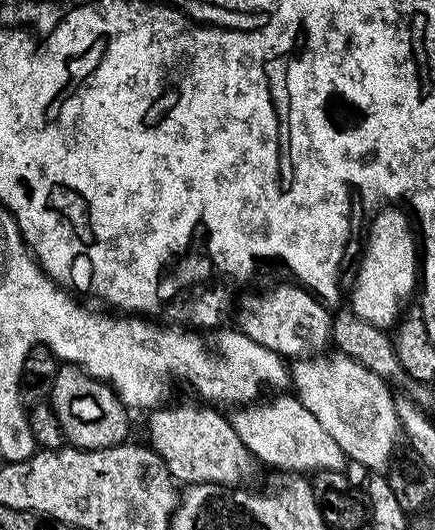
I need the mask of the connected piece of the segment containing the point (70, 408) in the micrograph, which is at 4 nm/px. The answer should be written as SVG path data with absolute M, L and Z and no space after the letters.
M59 364L48 405L56 419L60 419L67 442L78 449L110 448L129 438L126 436L130 433L131 410L126 408L111 385L97 381L77 365Z

